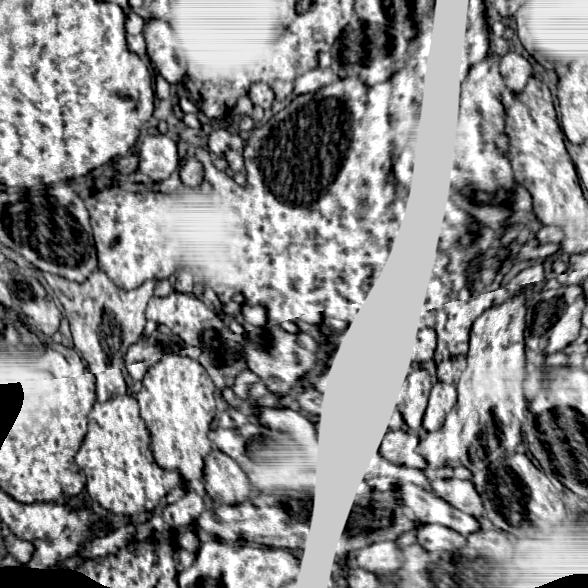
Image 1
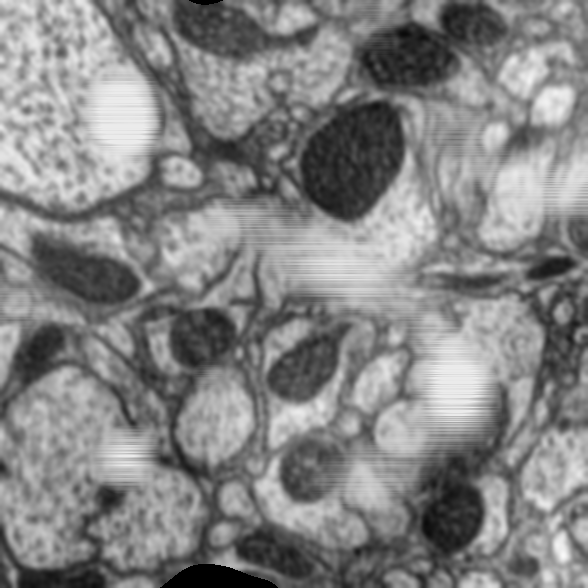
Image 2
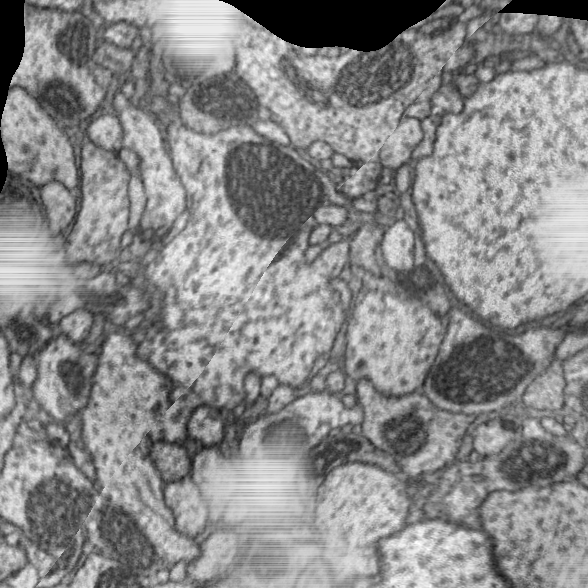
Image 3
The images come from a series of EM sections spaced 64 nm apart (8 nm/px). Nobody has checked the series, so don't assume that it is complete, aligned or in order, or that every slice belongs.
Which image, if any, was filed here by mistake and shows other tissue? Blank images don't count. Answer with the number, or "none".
none

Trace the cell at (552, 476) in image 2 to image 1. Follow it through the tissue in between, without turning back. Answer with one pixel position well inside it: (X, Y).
(585, 426)

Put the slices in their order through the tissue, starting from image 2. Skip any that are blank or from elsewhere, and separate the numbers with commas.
2, 3, 1

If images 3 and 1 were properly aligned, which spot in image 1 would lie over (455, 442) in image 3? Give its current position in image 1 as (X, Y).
(73, 321)

